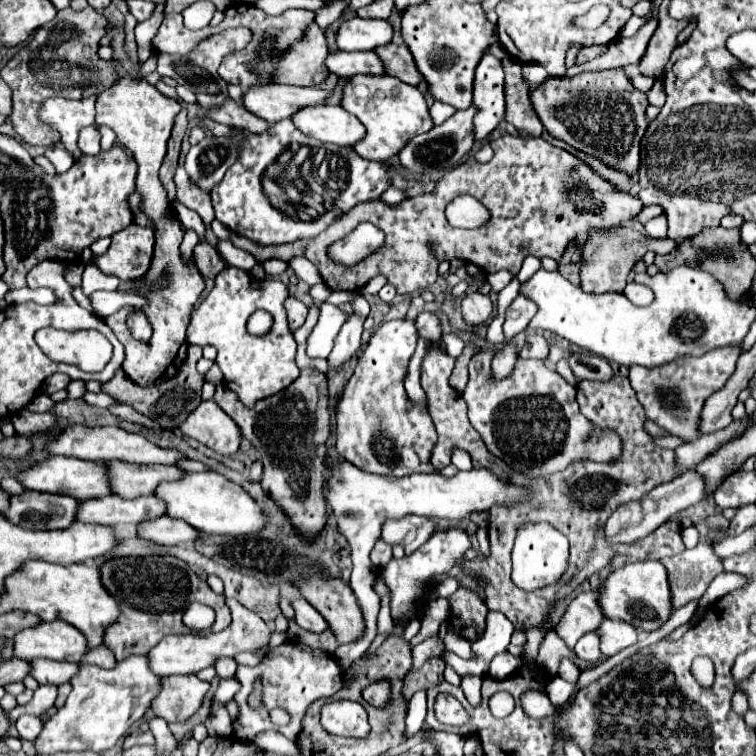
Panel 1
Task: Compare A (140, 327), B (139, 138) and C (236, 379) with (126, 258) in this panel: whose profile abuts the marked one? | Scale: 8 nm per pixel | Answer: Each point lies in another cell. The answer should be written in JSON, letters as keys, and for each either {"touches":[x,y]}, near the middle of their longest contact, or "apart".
{"A":"apart","B":{"touches":[152,254]},"C":"apart"}

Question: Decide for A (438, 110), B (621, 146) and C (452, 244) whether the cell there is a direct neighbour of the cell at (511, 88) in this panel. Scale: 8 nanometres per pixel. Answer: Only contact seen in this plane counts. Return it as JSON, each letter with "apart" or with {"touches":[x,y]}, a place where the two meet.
{"A":"apart","B":{"touches":[534,108]},"C":{"touches":[534,137]}}

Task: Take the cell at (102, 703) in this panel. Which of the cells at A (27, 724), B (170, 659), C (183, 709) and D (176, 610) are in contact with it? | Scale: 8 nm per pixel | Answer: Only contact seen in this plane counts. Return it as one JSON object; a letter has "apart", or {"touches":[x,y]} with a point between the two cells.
{"A":{"touches":[39,734]},"B":{"touches":[149,668]},"C":{"touches":[156,695]},"D":{"touches":[131,656]}}

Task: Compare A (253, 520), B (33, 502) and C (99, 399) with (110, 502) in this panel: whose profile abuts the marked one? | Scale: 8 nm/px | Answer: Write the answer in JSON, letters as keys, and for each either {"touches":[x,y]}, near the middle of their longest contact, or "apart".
{"A":{"touches":[160,501]},"B":{"touches":[75,511]},"C":"apart"}

